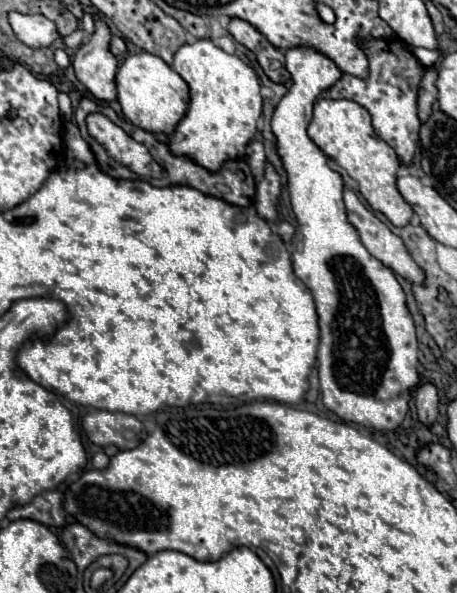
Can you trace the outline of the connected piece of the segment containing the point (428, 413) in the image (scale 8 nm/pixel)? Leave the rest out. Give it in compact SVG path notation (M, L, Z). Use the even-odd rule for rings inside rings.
M432 383L418 385L414 393L414 405L418 411L418 417L424 425L432 425L438 419L438 393Z

